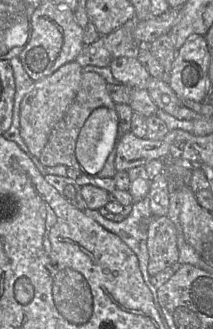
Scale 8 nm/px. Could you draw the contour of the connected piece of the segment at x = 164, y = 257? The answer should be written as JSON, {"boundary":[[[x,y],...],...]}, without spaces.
{"boundary":[[[168,216],[153,217],[147,229],[148,273],[155,276],[179,262],[178,229]]]}

